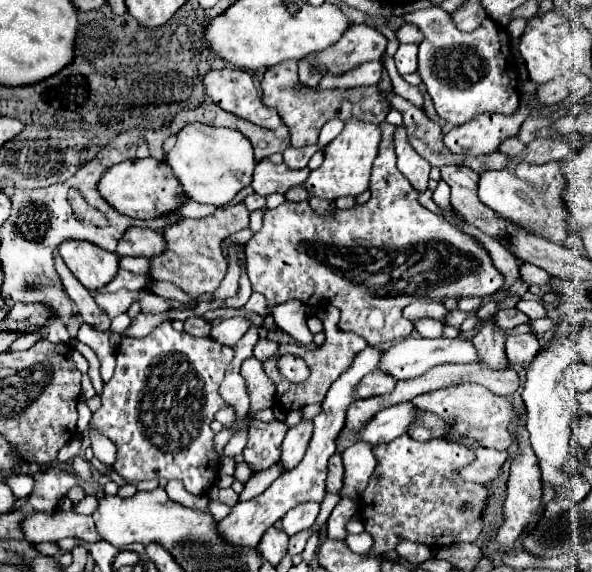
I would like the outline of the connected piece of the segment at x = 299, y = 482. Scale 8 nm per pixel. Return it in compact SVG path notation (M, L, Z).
M366 346L360 352L360 356L356 356L356 360L352 362L352 368L348 368L332 384L332 388L328 390L326 400L322 402L322 412L314 418L314 434L312 434L312 440L308 444L308 450L306 450L302 462L298 464L298 468L294 468L292 472L284 472L262 494L258 494L252 500L240 502L238 506L234 506L230 510L230 514L220 524L220 532L222 532L222 536L224 536L226 542L230 542L232 546L240 546L240 548L244 548L244 546L250 546L252 548L252 544L258 544L260 538L262 538L262 534L270 526L274 526L278 520L282 520L288 510L292 510L298 504L304 504L304 502L320 502L324 498L324 494L326 494L324 480L326 480L328 458L334 454L334 446L336 446L334 440L340 434L340 428L344 428L346 410L354 402L352 392L354 392L356 384L362 380L362 376L366 376L368 372L376 370L378 360L380 360L380 350L378 348L372 348L372 346Z

